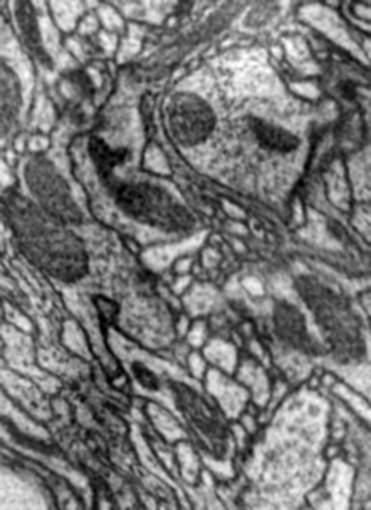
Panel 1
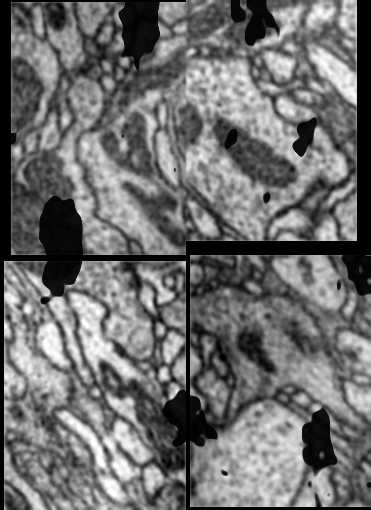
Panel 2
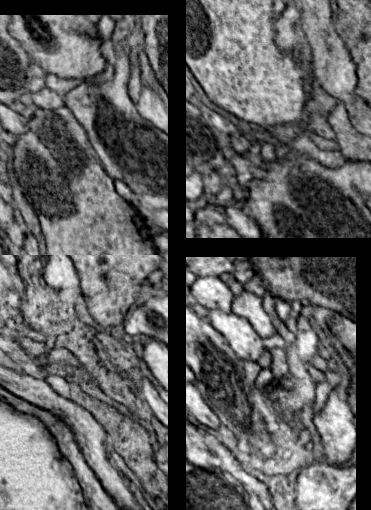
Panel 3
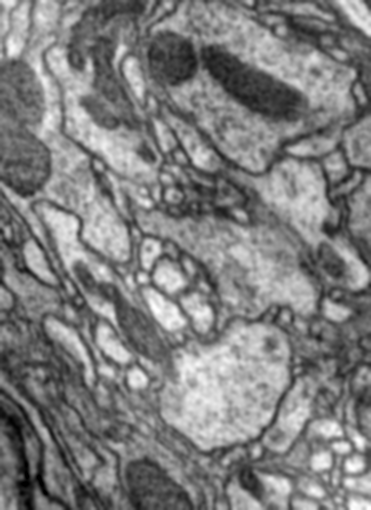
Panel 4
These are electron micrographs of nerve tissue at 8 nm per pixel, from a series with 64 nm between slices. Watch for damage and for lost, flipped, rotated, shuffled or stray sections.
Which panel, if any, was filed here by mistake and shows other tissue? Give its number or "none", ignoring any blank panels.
none

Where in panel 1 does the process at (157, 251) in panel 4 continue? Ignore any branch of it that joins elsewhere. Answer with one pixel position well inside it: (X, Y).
(197, 338)

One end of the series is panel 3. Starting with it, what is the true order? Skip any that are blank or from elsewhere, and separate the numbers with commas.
3, 1, 2, 4

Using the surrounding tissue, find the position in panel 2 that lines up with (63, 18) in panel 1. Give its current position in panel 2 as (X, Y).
(88, 24)

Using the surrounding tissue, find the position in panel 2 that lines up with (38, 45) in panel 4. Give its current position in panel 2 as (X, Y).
(71, 131)

